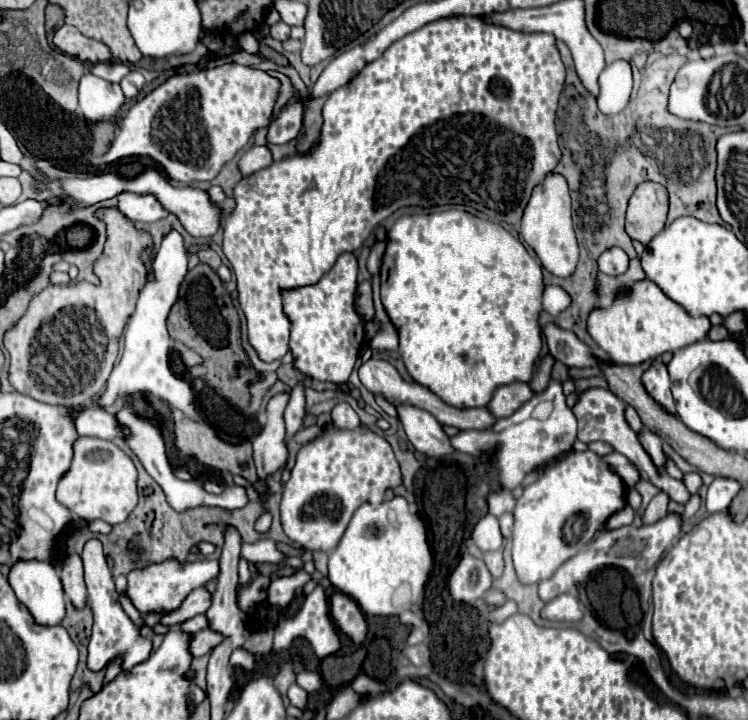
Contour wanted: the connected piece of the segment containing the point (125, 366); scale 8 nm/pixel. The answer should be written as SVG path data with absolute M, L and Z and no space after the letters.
M170 231L156 255L154 261L154 277L146 283L146 287L140 291L140 299L136 303L136 311L130 317L124 333L124 351L120 357L120 363L114 365L106 389L98 395L98 405L110 407L118 397L128 397L134 393L152 393L164 401L168 401L172 407L180 409L188 419L200 419L200 411L196 411L194 401L194 389L188 379L174 375L170 369L170 335L166 329L166 317L170 307L174 305L178 297L178 289L184 281L188 271L188 257L182 235L176 231Z

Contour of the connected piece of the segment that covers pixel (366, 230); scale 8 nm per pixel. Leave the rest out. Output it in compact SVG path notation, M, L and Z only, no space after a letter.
M456 17L452 19L440 19L436 23L428 23L420 27L418 31L408 33L404 39L398 39L392 43L376 61L368 63L348 85L336 89L328 101L324 103L322 115L324 115L324 127L322 127L322 141L318 147L314 147L306 157L286 157L276 163L272 163L266 169L260 169L248 177L244 177L234 187L234 199L236 207L234 211L224 219L224 255L232 263L236 281L238 281L238 293L240 293L240 307L248 321L248 337L250 345L258 351L260 359L274 361L282 359L288 353L288 337L290 337L290 321L282 313L282 289L294 289L302 285L316 283L338 259L338 255L346 251L356 251L362 247L362 243L372 235L372 231L390 217L396 209L404 205L416 205L416 207L430 207L430 205L458 205L466 209L474 209L482 213L482 217L494 221L494 223L510 223L516 225L522 219L522 213L526 209L526 203L530 199L530 193L536 185L544 181L544 177L554 171L556 163L560 161L560 145L558 145L558 133L556 133L556 107L558 97L564 87L564 63L560 59L560 53L556 49L554 37L542 37L540 33L522 33L522 31L510 31L508 27L500 25L460 25L460 21L468 21L470 17L460 17L456 25Z

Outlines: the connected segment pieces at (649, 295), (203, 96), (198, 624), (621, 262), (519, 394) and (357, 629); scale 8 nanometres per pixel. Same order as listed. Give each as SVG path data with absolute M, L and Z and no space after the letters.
M642 279L630 285L628 291L620 291L608 309L592 311L588 331L610 361L618 365L640 365L662 353L704 341L710 331L710 321L708 317L690 317L678 303L668 299L656 283Z
M236 63L170 77L166 83L150 91L146 97L142 97L128 109L120 129L116 131L116 139L108 149L108 153L102 157L102 161L112 163L122 157L148 155L154 161L158 161L168 173L168 177L174 181L182 181L182 183L212 181L220 173L224 163L228 163L246 145L250 135L256 129L268 125L272 117L274 101L278 97L278 89L280 89L278 79L270 77L260 69L252 69Z
M196 615L196 617L192 617L192 619L188 619L188 621L184 621L184 623L180 625L180 629L182 629L182 631L188 631L188 633L196 633L196 631L206 629L206 627L208 627L206 615Z
M612 247L612 249L604 251L600 255L600 259L598 259L598 267L606 275L622 275L622 273L626 273L628 263L630 263L628 255L622 249L618 249L618 247Z
M530 383L504 385L504 387L496 389L496 393L494 393L488 409L496 417L508 417L508 415L512 415L512 411L516 411L528 399L532 399L532 395L534 395L534 391L532 391Z
M334 593L330 605L332 605L332 619L336 619L340 631L346 637L350 637L356 645L362 643L366 639L366 621L360 607L344 593Z

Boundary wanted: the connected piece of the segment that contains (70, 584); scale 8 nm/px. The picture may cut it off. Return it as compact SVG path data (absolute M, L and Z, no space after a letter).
M68 555L62 561L62 585L66 597L72 601L76 609L82 609L86 605L86 585L84 585L84 571L82 571L82 559L78 555Z

